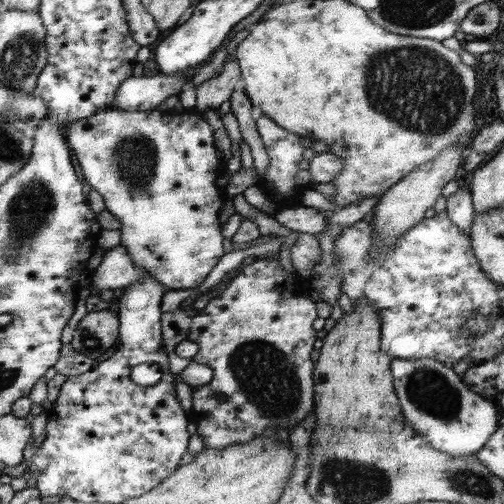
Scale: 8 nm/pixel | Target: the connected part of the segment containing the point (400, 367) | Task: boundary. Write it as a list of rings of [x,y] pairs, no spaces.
[[[393,357],[392,373],[396,393],[402,406],[402,413],[413,425],[413,429],[440,452],[445,452],[454,458],[470,454],[475,455],[490,440],[490,436],[496,432],[500,414],[500,408],[496,401],[470,390],[453,368],[448,368],[439,360],[429,357],[417,357],[416,360]]]

